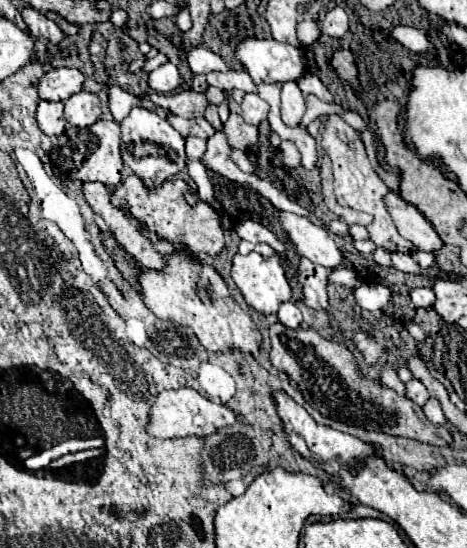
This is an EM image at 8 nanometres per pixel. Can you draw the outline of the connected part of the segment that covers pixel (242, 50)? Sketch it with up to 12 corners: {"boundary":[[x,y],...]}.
{"boundary":[[245,39],[237,59],[255,83],[305,75],[299,47]]}

